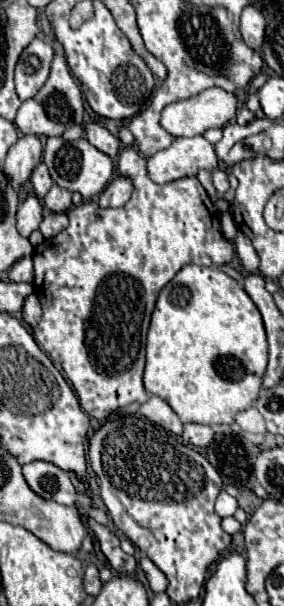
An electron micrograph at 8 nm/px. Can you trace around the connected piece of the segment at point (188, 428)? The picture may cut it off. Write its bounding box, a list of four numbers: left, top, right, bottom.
[184,423,214,447]

